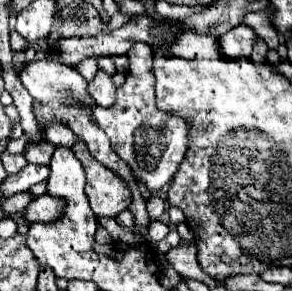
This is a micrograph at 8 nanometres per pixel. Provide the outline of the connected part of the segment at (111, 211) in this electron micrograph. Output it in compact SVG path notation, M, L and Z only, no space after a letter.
M78 143L74 147L74 155L82 161L84 171L86 171L86 195L90 201L92 211L98 217L116 217L130 205L130 187L114 175L108 167L102 167L90 151L86 149L84 143Z

